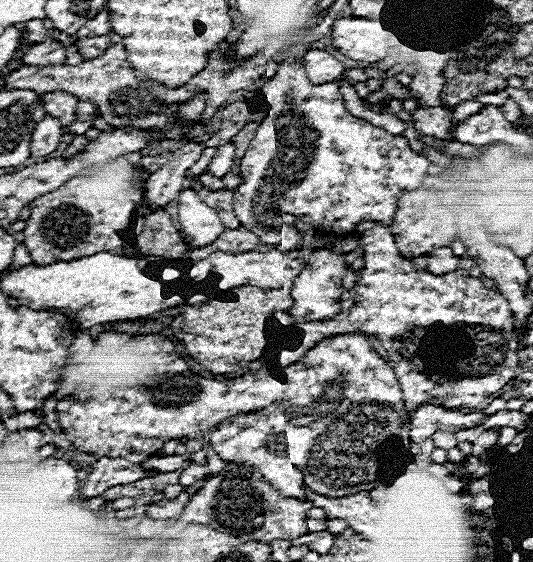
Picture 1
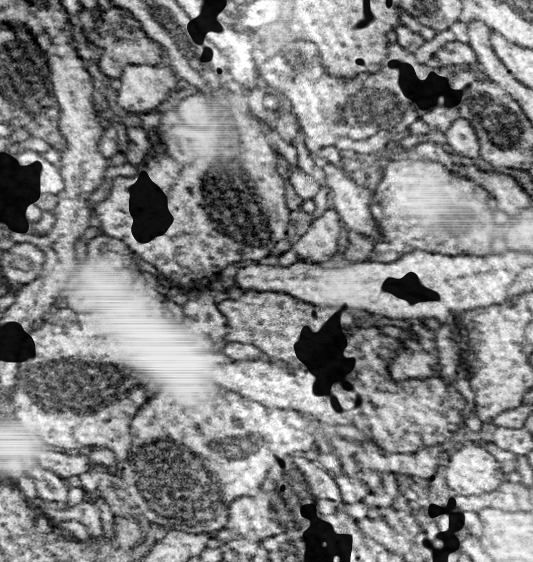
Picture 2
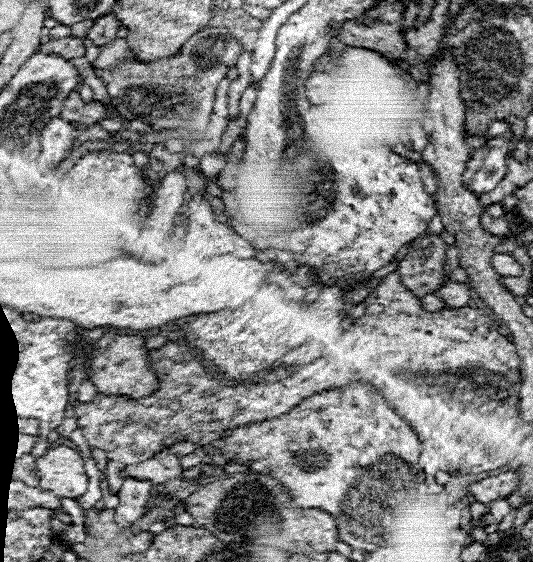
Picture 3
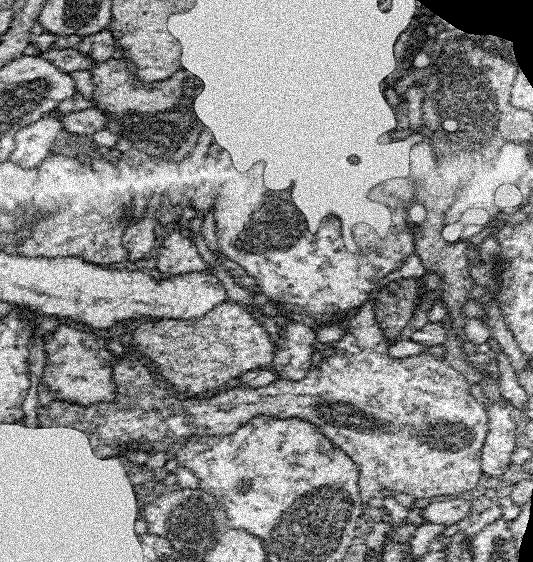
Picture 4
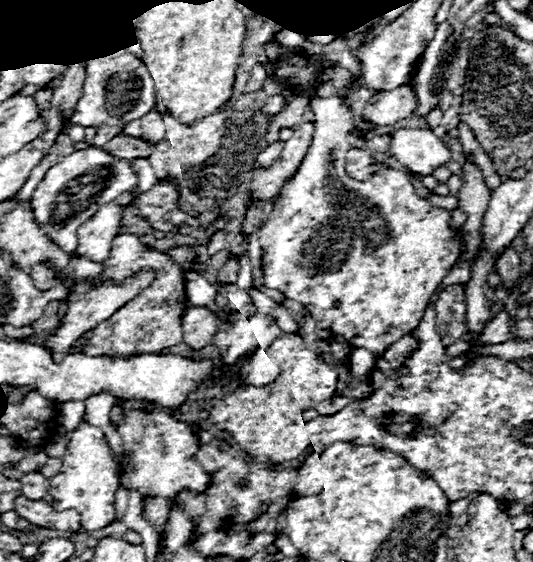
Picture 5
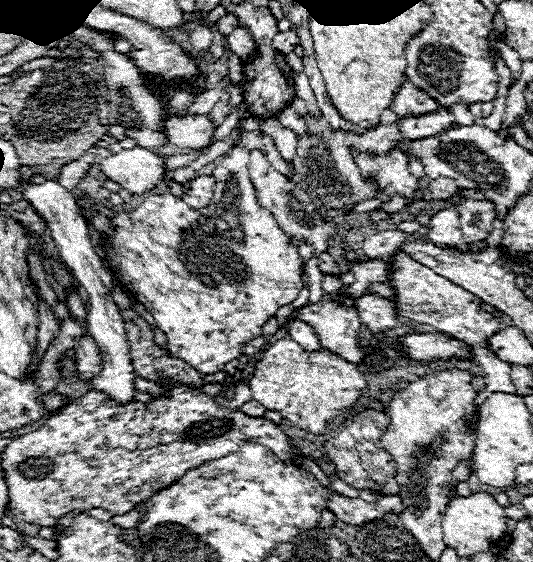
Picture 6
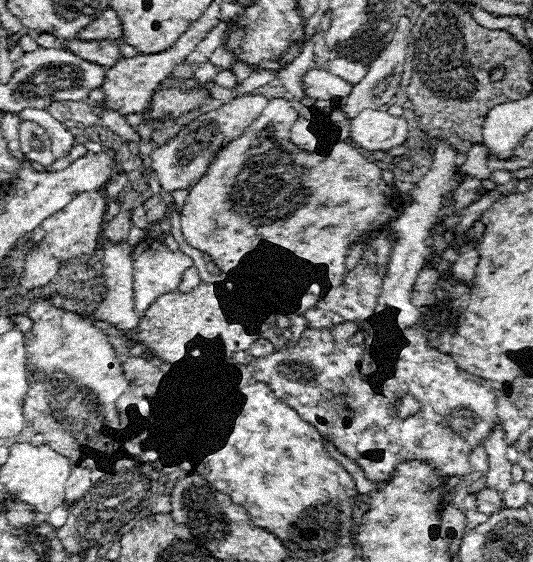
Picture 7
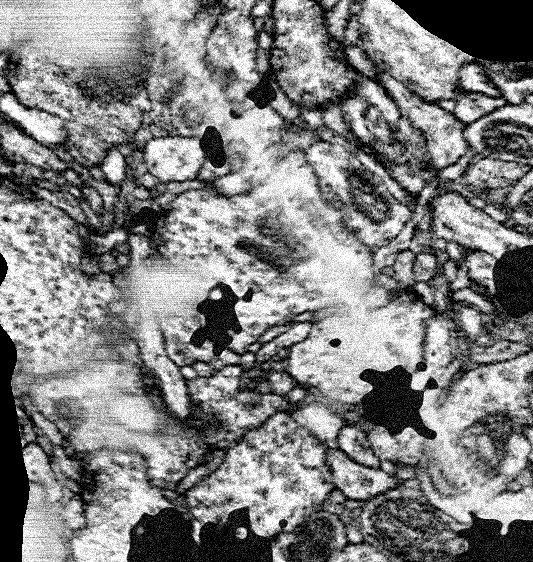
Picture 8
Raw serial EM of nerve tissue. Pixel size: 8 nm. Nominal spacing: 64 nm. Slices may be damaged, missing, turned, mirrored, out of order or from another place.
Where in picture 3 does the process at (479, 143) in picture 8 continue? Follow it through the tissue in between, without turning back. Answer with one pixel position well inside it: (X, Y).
(39, 88)

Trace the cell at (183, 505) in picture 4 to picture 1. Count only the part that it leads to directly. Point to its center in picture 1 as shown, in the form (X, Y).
(238, 501)

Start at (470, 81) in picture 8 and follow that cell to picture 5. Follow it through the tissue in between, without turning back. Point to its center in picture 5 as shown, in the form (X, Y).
(152, 127)

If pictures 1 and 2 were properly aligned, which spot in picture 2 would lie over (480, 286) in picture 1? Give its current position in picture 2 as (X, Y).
(49, 324)

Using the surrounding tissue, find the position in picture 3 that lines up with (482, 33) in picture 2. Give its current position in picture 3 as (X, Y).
(26, 26)

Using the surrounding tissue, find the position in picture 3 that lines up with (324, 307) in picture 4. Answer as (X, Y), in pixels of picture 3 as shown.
(354, 273)

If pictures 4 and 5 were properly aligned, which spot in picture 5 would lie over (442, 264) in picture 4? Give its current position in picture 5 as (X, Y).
(492, 265)

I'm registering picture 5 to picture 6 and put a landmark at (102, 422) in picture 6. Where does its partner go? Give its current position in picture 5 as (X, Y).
(482, 392)

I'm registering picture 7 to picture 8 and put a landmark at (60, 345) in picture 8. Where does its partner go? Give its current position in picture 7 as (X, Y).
(481, 350)

